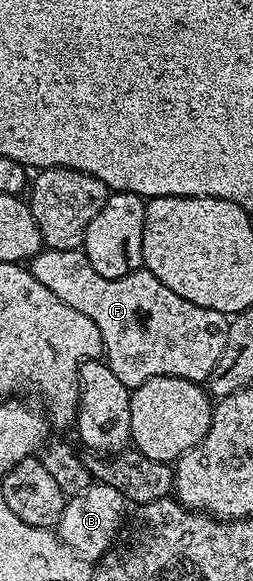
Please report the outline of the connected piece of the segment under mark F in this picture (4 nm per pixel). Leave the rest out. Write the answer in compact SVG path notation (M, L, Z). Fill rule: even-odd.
M42 249L28 260L27 270L33 274L35 281L39 281L39 285L47 285L59 301L71 305L71 309L79 309L79 313L95 321L95 329L99 329L105 346L104 362L127 388L143 385L143 381L151 377L183 377L192 383L204 384L223 353L223 345L227 345L230 316L215 309L203 309L203 305L191 305L191 301L183 301L179 293L171 293L171 289L167 289L167 285L163 285L163 281L156 279L150 271L132 271L127 277L118 279L99 277L81 249Z

